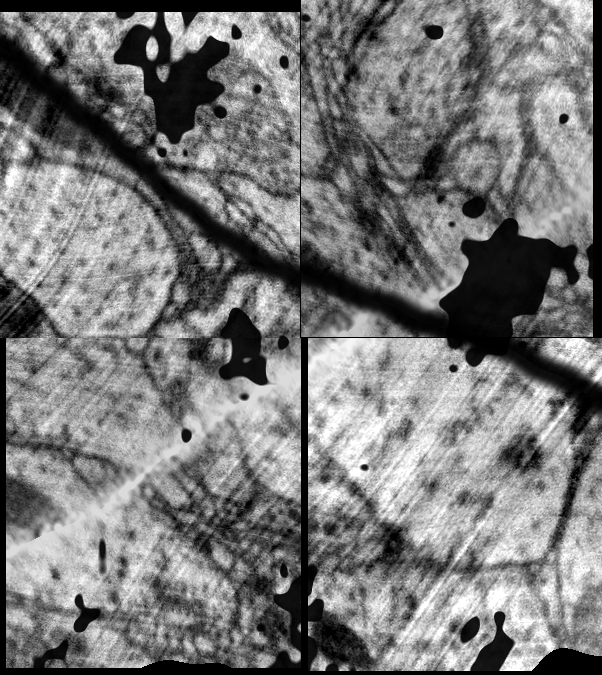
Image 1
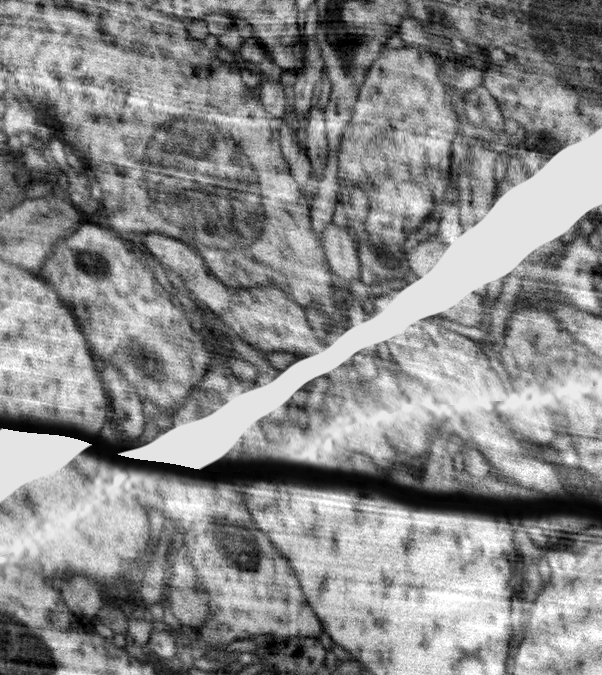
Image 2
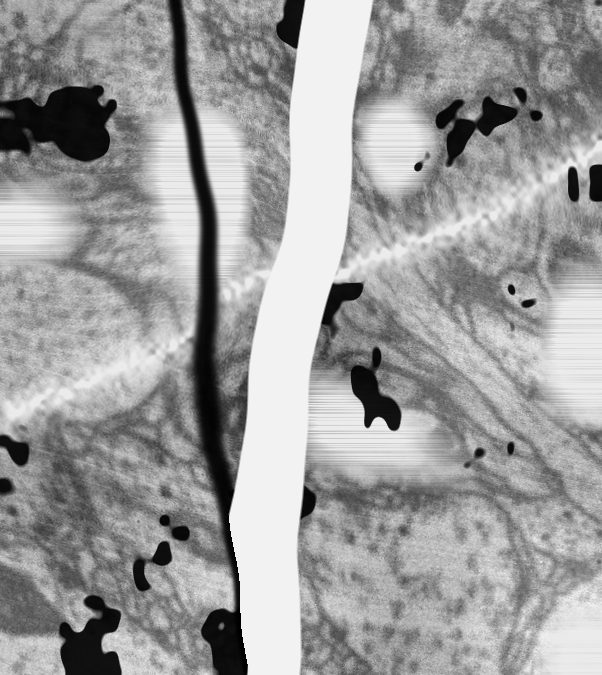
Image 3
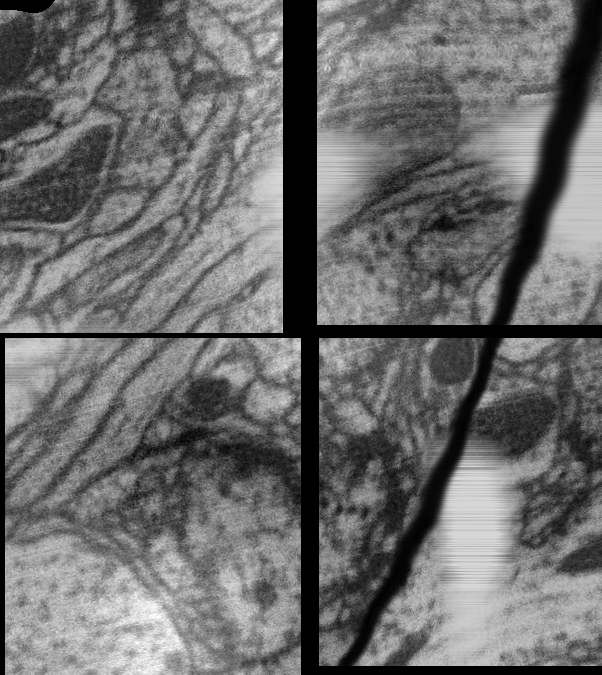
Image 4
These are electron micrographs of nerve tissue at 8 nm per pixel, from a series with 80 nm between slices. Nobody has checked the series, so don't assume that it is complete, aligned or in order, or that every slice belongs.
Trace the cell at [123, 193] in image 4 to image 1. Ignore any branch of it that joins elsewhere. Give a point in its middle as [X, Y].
[476, 167]

